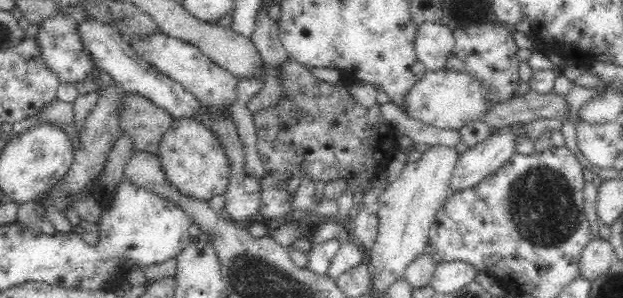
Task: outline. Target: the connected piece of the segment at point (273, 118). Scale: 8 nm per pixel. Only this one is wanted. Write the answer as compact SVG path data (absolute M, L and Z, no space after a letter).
M290 57L278 68L281 97L273 106L253 113L256 129L256 151L267 175L285 175L292 180L296 174L309 177L314 184L341 181L352 194L358 189L365 190L373 179L383 172L386 164L398 151L396 138L398 133L384 119L379 103L363 107L363 104L351 95L347 86L332 84L313 76L313 72L298 64Z

